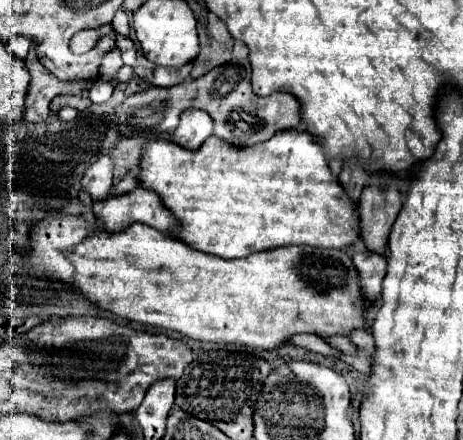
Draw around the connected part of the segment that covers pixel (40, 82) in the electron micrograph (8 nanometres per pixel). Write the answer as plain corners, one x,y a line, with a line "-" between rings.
36,43
30,45
30,53
26,59
26,67
32,75
30,79
30,91
26,97
26,121
40,123
48,117
50,113
50,101
60,95
60,93
70,93
70,95
80,95
82,89
90,87
90,81
76,81
76,83
60,83
52,73
44,71
40,61
34,55

